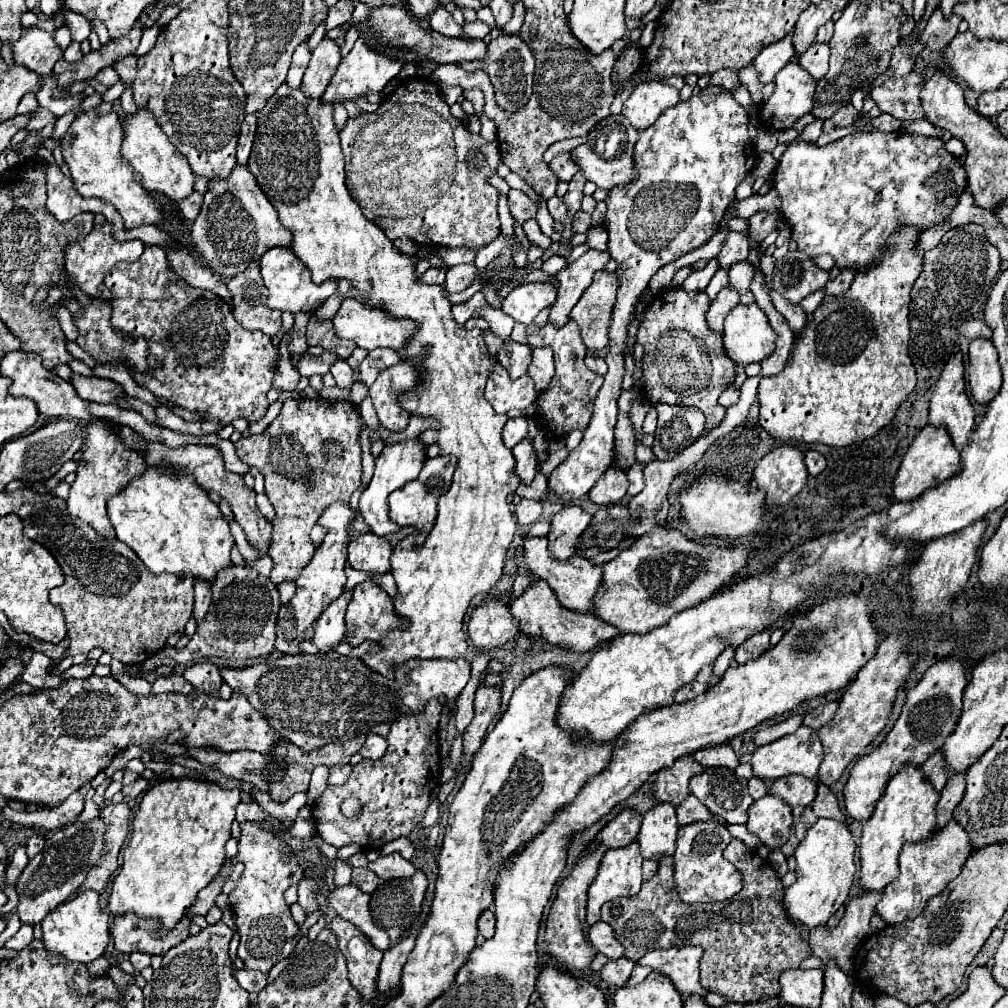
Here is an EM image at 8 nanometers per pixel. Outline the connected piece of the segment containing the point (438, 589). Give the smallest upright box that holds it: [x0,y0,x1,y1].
[249,82,519,676]

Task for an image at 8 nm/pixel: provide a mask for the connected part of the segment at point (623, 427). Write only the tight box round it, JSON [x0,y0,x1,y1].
[615,414,637,470]

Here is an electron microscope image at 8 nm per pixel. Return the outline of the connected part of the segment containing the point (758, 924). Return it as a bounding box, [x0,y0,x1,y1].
[603,838,811,1002]

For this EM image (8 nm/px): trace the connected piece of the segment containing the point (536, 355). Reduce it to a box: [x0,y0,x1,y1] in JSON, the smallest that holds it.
[527,346,553,394]

